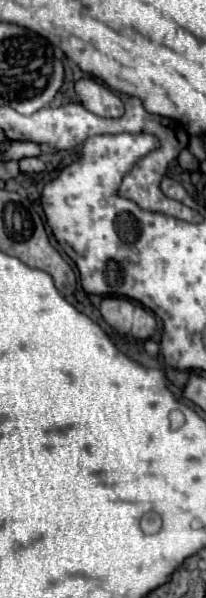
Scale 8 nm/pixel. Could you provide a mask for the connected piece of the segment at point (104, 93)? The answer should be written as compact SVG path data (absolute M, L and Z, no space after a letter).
M84 77L76 83L76 95L80 97L80 103L98 117L122 117L124 105L120 97L110 91L104 83L98 83L92 77Z

